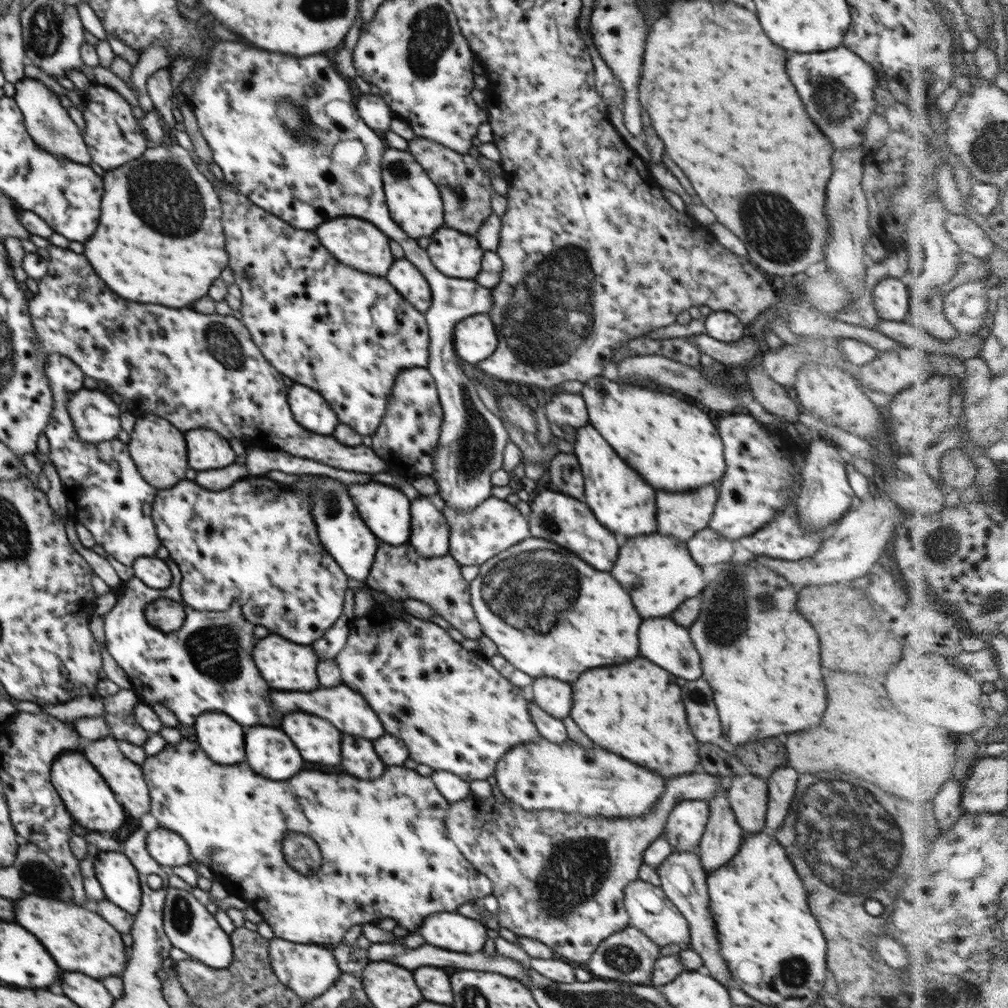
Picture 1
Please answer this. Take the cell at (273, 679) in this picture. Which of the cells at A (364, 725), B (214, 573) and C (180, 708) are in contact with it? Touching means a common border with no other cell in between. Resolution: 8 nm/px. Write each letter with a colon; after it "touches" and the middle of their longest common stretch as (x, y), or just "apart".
A: touches (295, 691)
B: touches (290, 639)
C: touches (258, 669)

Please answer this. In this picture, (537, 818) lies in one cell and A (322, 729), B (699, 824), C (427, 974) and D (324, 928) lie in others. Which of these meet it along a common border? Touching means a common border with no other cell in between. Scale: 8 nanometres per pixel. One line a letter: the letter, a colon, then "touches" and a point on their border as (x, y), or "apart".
A: apart
B: touches (675, 805)
C: apart
D: touches (462, 854)

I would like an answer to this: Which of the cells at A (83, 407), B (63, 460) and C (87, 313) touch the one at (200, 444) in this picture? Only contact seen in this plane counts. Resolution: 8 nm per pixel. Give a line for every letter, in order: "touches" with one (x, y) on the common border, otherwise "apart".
A: apart
B: apart
C: touches (209, 429)

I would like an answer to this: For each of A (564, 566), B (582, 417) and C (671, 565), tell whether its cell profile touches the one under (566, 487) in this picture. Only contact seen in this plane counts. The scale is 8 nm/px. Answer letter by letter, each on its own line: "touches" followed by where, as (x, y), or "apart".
A: apart
B: apart
C: apart

